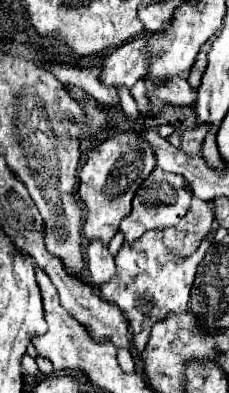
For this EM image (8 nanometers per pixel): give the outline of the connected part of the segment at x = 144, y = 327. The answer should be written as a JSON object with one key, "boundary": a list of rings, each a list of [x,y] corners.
{"boundary":[[[150,230],[134,242],[124,240],[120,252],[114,258],[116,276],[100,286],[100,296],[110,304],[116,304],[124,312],[136,354],[144,352],[154,322],[164,320],[170,314],[182,314],[186,310],[198,262],[204,258],[208,246],[210,242],[206,238],[190,258],[182,260],[174,258],[174,254],[166,250],[166,246],[162,244],[162,230]]]}

